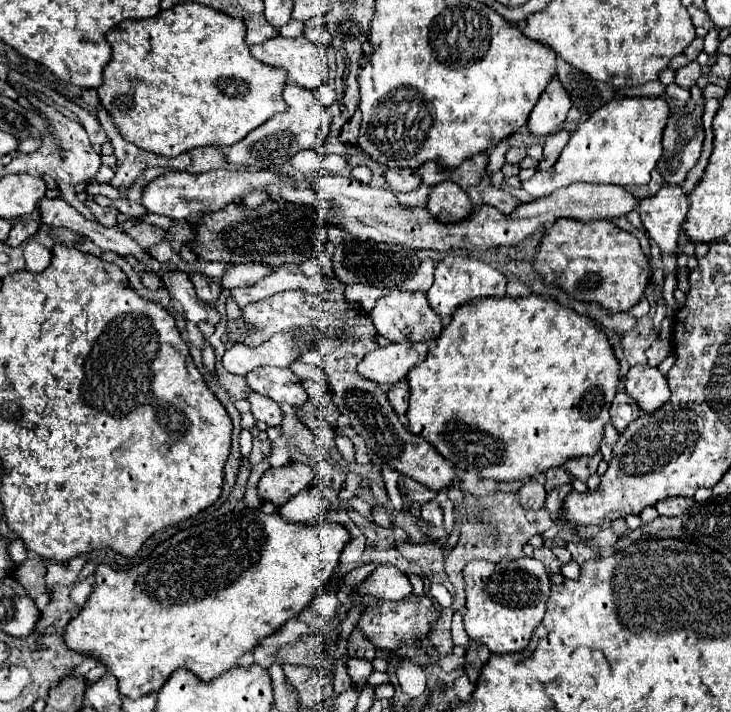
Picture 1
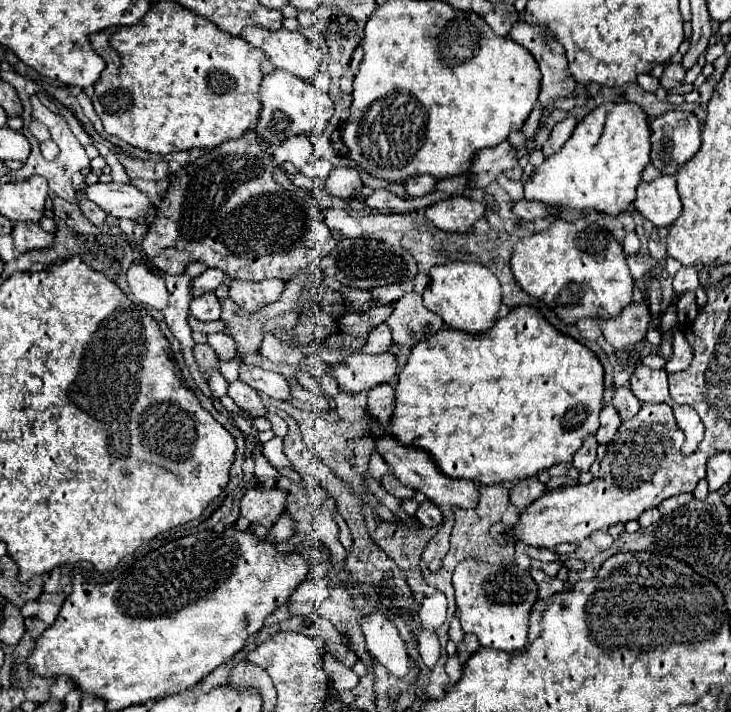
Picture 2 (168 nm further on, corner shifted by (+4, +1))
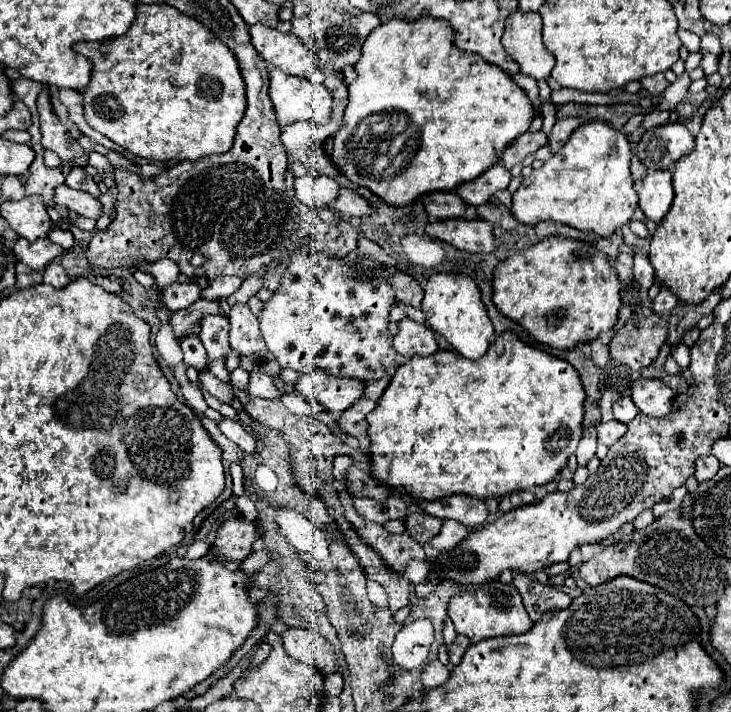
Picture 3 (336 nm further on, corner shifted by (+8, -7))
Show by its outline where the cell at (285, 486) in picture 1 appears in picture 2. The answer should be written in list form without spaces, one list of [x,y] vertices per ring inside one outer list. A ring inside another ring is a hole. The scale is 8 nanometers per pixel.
[[[254,486],[240,500],[240,516],[246,518],[252,526],[270,528],[284,512],[284,504],[286,504],[284,490],[280,488],[258,490]]]

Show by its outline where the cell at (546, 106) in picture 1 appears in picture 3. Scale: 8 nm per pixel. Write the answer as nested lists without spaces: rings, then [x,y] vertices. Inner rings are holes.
[[[514,12],[506,20],[502,36],[504,50],[520,64],[520,72],[542,80],[554,68],[554,54],[542,42],[542,18],[538,12]]]

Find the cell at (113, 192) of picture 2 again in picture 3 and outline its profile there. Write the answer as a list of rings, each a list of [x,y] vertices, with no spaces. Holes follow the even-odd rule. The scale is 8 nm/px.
[[[66,184],[56,188],[56,204],[68,206],[70,210],[74,210],[78,214],[84,214],[88,218],[94,218],[94,220],[98,220],[102,216],[102,208],[104,208],[98,196],[74,190]]]

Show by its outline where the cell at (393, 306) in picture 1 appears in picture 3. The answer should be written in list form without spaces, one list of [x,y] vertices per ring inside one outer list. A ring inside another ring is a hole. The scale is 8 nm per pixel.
[[[402,318],[398,322],[398,334],[394,336],[392,346],[404,358],[412,358],[416,354],[418,356],[430,356],[438,350],[436,334],[428,326],[418,324],[410,318]]]

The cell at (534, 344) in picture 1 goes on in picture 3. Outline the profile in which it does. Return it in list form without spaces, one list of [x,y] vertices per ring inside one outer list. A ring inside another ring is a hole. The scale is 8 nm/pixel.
[[[502,332],[500,336],[496,336],[496,340],[490,344],[490,350],[480,360],[466,360],[450,350],[438,350],[438,354],[432,354],[430,358],[410,358],[406,364],[402,364],[396,370],[392,382],[378,400],[376,410],[372,410],[366,416],[366,422],[370,424],[368,436],[370,436],[370,454],[372,454],[372,476],[390,488],[402,486],[406,494],[426,500],[436,500],[458,492],[484,500],[490,496],[506,496],[518,490],[530,490],[532,486],[542,486],[554,480],[556,474],[568,464],[568,458],[574,454],[582,438],[584,400],[586,400],[586,390],[582,386],[578,370],[570,362],[522,342],[514,332]]]

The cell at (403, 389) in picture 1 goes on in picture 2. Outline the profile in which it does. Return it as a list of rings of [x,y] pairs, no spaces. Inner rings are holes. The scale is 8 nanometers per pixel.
[[[380,384],[368,392],[368,414],[382,424],[390,424],[394,410],[394,390],[390,384]]]

